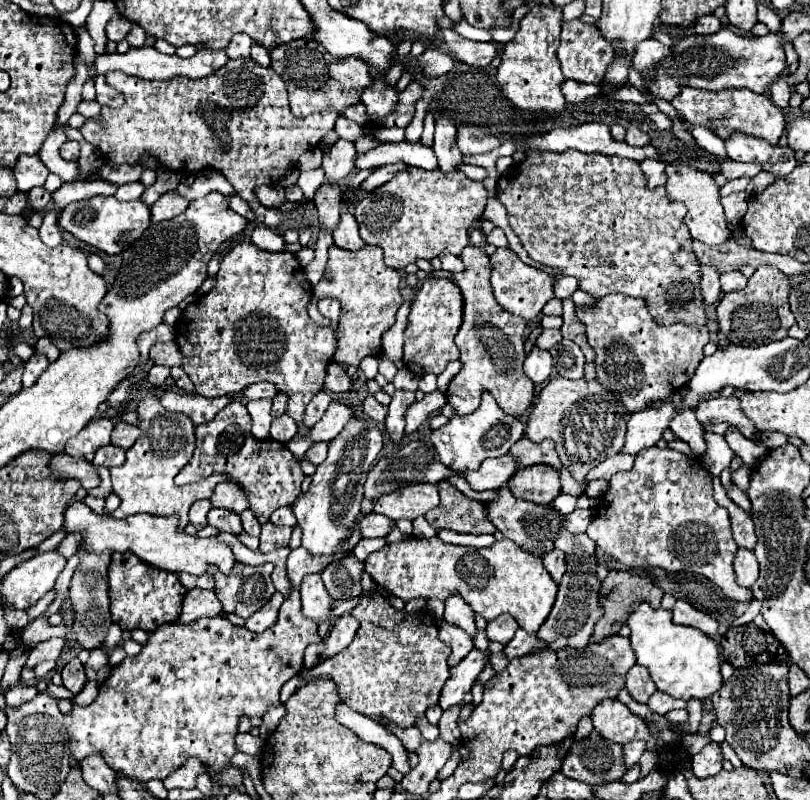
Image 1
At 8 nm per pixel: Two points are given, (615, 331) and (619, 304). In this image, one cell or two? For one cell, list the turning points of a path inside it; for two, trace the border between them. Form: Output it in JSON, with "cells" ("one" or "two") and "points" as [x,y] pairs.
{"cells":"one","points":[[617,331],[620,317]]}

